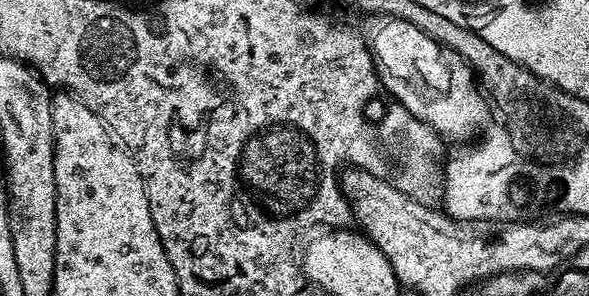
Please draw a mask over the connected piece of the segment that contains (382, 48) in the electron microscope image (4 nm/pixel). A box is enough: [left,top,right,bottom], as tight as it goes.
[369,18,492,141]

